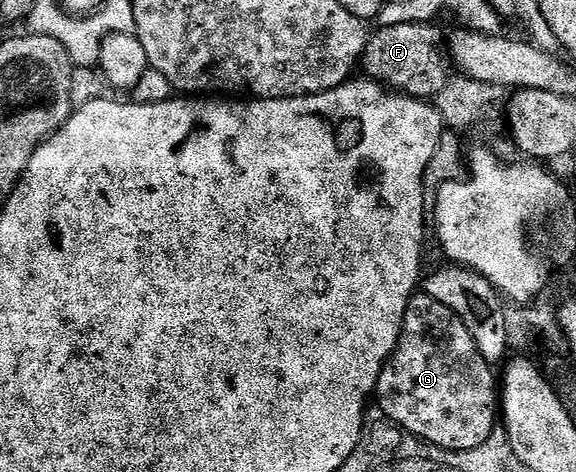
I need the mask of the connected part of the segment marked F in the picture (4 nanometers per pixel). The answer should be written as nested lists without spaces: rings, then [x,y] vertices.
[[[434,23],[406,24],[379,28],[370,33],[363,51],[361,68],[364,68],[366,79],[374,80],[384,88],[406,94],[414,100],[431,102],[440,94],[449,82],[447,68],[449,60],[445,55],[445,36]]]

